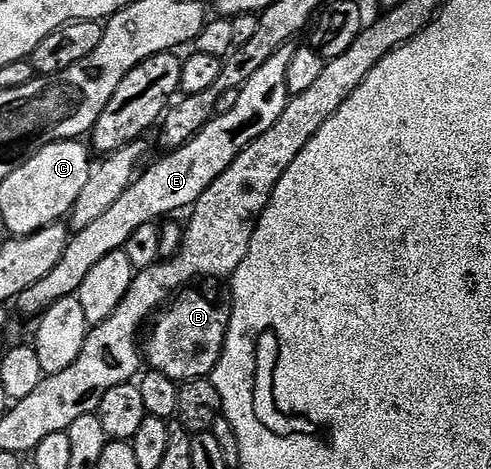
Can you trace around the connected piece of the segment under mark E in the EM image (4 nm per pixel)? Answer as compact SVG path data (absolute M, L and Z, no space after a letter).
M294 44L281 47L281 51L269 58L269 63L263 64L253 79L249 79L249 83L245 83L239 90L233 111L212 117L197 136L189 139L189 143L180 149L170 150L163 155L167 157L161 158L156 165L148 164L127 188L125 195L121 195L121 199L117 199L117 203L105 211L105 215L89 223L89 227L78 230L68 240L65 255L61 255L57 267L53 267L53 271L49 271L41 283L33 283L29 291L21 291L17 298L20 311L35 319L53 307L57 299L76 296L81 283L85 283L85 275L89 275L89 271L93 271L94 265L101 263L105 255L123 249L129 235L133 235L137 227L153 225L160 219L170 218L178 209L190 210L197 198L211 186L213 179L217 179L217 175L221 175L225 167L229 167L229 163L233 163L233 159L237 159L237 155L241 155L241 151L253 143L253 139L265 135L265 131L269 131L269 127L281 119L281 111L285 111L289 100L287 76L295 50Z

